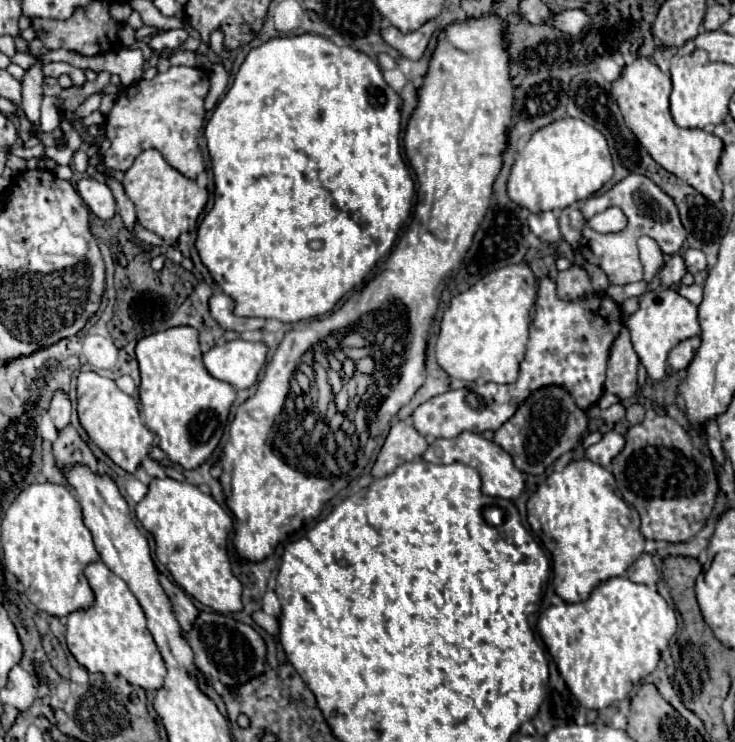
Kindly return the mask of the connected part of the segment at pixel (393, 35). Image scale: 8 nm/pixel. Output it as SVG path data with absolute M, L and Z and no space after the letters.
M429 20L427 24L423 24L423 28L419 28L415 32L409 32L409 34L403 34L397 28L385 28L383 30L383 38L395 50L399 50L405 58L409 58L409 60L421 60L423 54L427 52L429 40L431 40L431 36L433 36L435 30L437 30L437 22Z

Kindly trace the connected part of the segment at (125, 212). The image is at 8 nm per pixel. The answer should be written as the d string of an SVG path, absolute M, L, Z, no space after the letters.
M109 176L109 178L107 178L107 184L109 184L109 188L111 188L113 194L115 194L115 200L117 200L117 212L119 212L119 216L123 218L125 228L127 228L129 232L135 232L137 216L135 216L133 202L127 198L127 194L123 192L123 186L121 186L117 180L113 180L113 178Z

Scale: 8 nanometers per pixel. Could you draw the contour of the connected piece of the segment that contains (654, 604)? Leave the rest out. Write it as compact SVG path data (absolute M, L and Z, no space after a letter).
M609 578L583 602L543 610L537 630L571 694L585 708L601 710L627 698L633 688L629 682L637 684L657 668L661 658L657 644L669 644L677 618L657 590L627 578Z

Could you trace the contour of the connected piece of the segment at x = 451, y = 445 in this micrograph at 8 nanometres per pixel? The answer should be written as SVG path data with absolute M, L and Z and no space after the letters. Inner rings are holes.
M463 432L463 436L457 436L453 440L435 440L429 446L429 450L423 454L423 458L427 462L433 462L433 464L461 462L461 464L467 464L467 466L475 468L479 472L481 480L483 480L483 492L487 496L499 496L499 498L515 500L525 486L523 474L513 466L511 456L507 452L503 452L503 448L499 448L491 440L485 440L483 436L473 434L473 432ZM441 452L443 452L443 456L441 456Z

